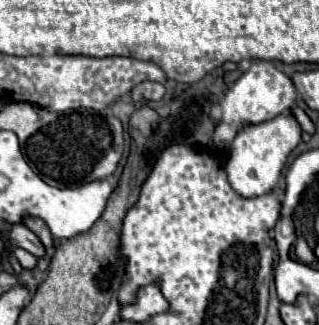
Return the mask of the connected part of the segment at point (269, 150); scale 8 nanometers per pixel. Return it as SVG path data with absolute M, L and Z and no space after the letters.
M286 112L260 124L242 126L230 146L230 156L226 162L226 172L232 188L246 198L270 192L278 184L282 168L288 156L292 154L292 150L298 146L300 136L302 136L302 128L298 120L294 118L294 114L286 114Z

